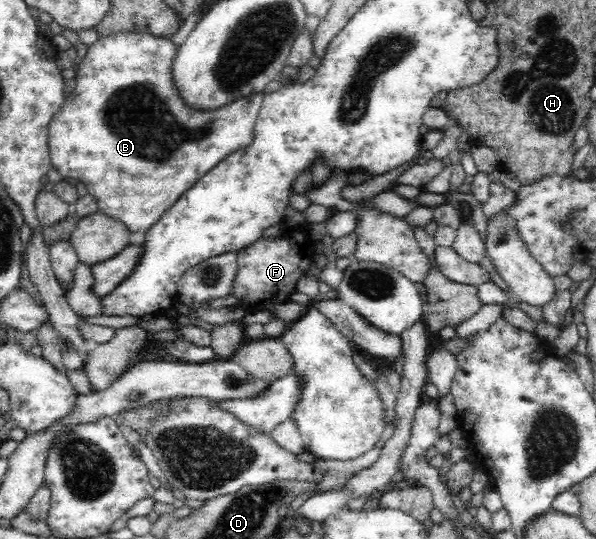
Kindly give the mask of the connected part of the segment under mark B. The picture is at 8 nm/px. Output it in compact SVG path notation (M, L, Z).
M127 31L122 34L100 37L96 44L88 48L88 54L80 61L80 68L76 74L76 90L66 96L65 102L58 114L51 119L48 126L48 144L52 166L65 178L75 178L86 185L88 193L92 194L98 202L99 210L102 213L123 222L130 230L135 240L146 234L150 226L154 224L182 196L189 190L203 175L208 174L215 166L234 151L250 146L254 138L254 127L258 114L263 104L265 94L259 92L249 95L247 98L232 100L224 108L214 111L193 110L185 106L185 100L181 99L180 92L173 82L173 58L176 55L176 48L168 38L154 36L145 32Z

